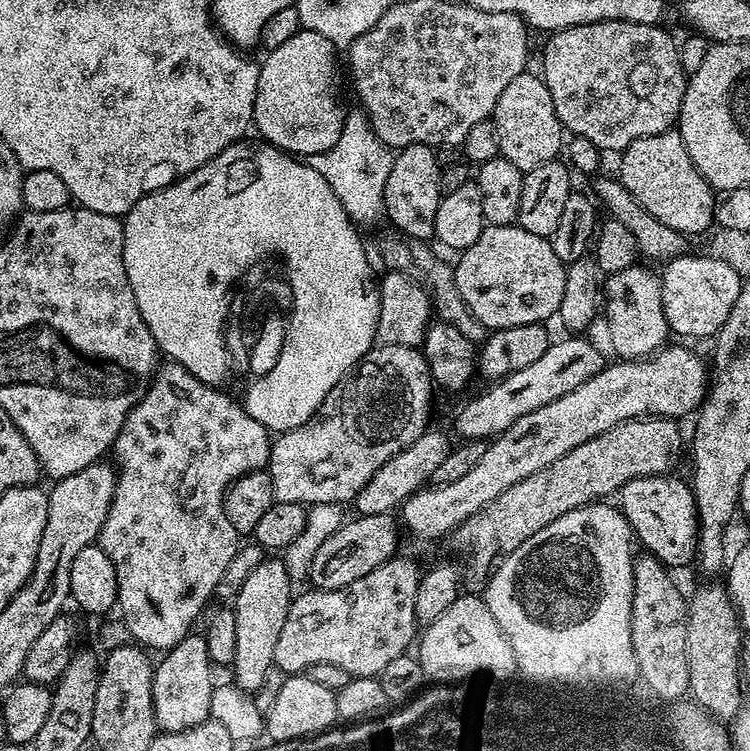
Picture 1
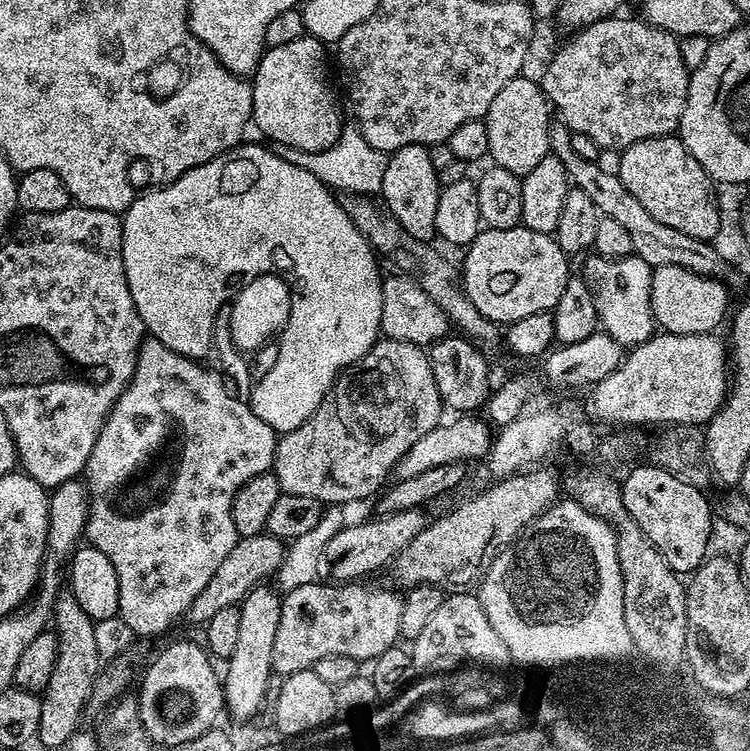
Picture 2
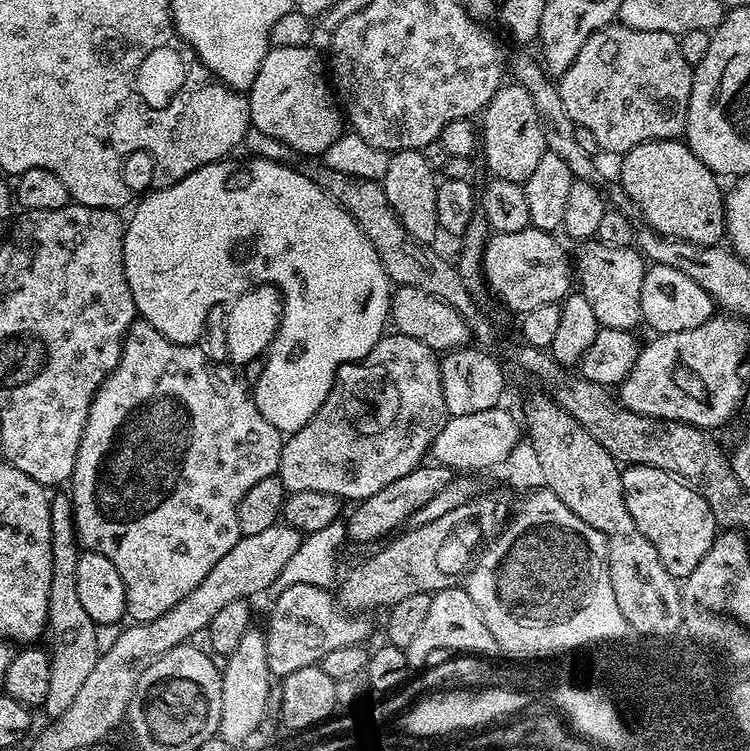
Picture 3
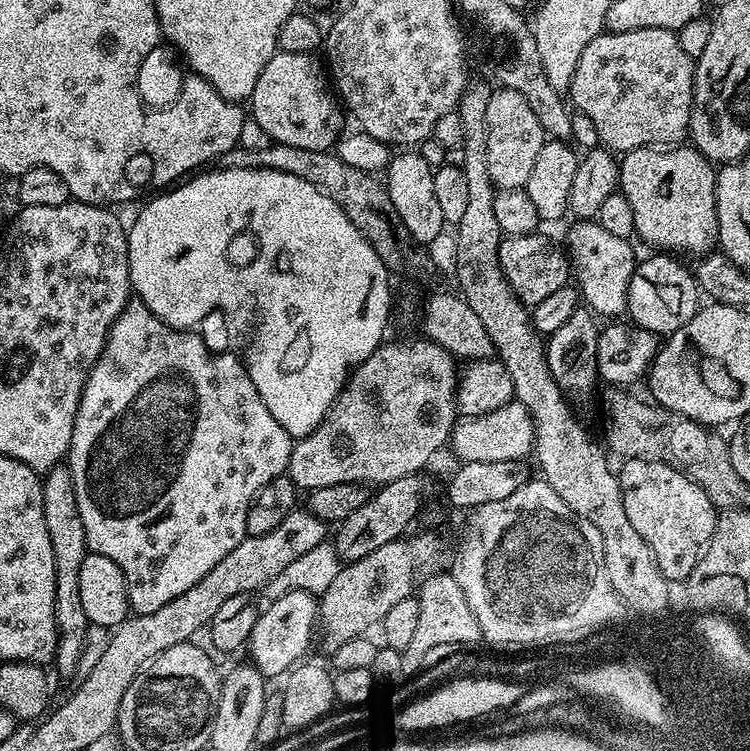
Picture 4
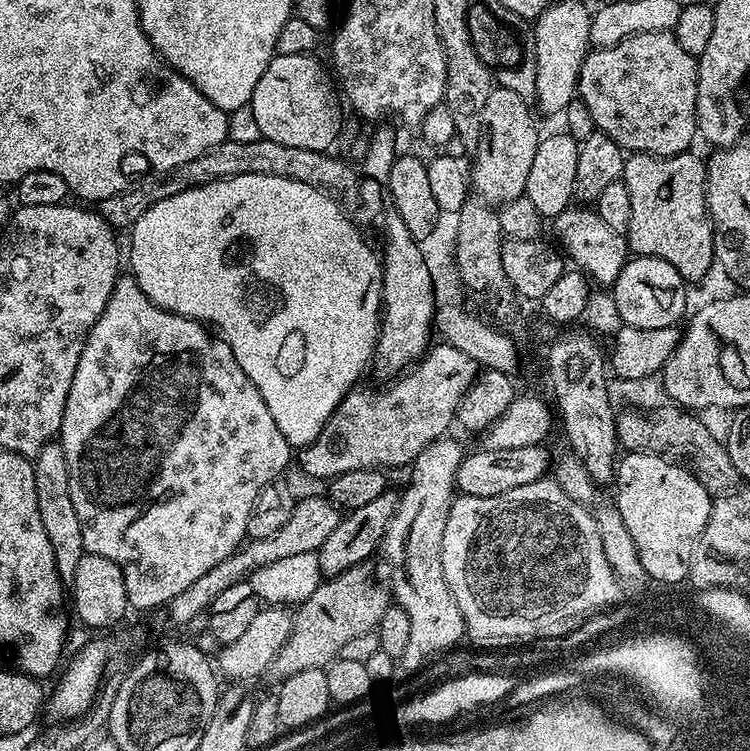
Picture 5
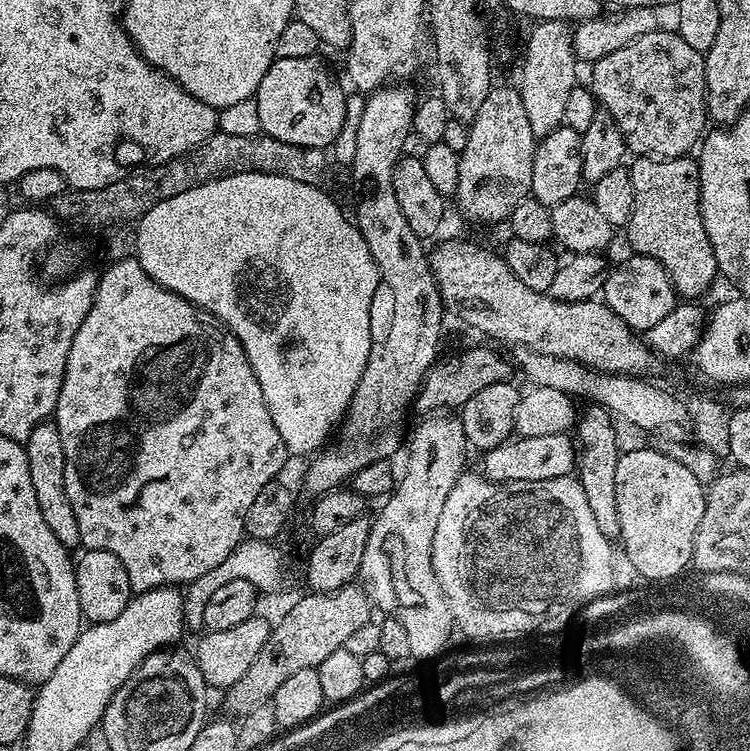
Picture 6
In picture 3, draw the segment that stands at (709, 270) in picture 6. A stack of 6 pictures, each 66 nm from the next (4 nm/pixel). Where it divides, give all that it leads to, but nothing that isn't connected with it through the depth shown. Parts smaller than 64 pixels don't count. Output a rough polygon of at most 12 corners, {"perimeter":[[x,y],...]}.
{"perimeter":[[683,139],[619,157],[625,197],[661,236],[725,239],[721,181]]}

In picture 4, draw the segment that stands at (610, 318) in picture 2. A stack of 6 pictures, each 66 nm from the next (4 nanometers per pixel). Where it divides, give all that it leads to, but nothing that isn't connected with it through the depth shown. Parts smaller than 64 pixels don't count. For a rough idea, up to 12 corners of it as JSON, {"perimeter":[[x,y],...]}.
{"perimeter":[[576,220],[566,255],[597,317],[619,317],[638,263],[629,241]]}

